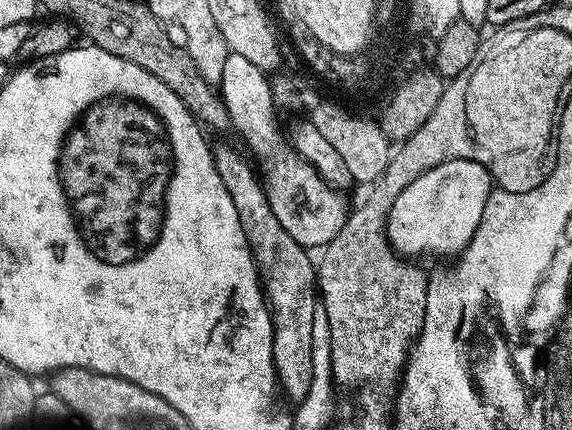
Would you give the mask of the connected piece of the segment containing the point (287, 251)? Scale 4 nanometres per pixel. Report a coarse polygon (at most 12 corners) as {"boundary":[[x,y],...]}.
{"boundary":[[227,143],[211,156],[233,197],[271,318],[278,386],[317,383],[317,263],[277,221],[260,172]]}

